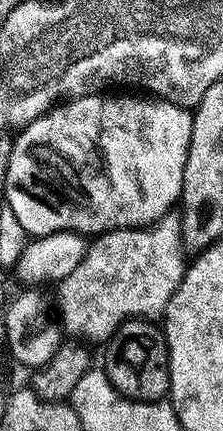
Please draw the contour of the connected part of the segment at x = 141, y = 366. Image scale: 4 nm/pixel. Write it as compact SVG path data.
M128 319L122 324L112 338L107 340L108 352L104 355L102 370L108 374L112 388L119 391L125 399L134 399L138 403L155 403L163 400L168 395L168 340L165 339L163 330L155 322L147 319Z

